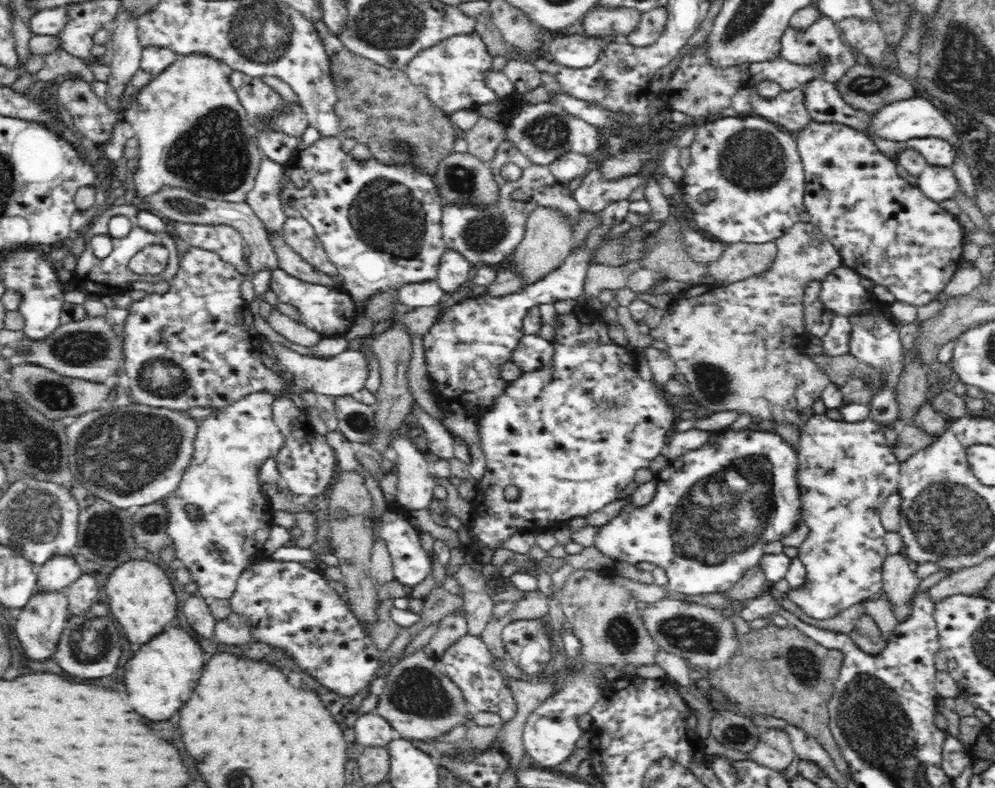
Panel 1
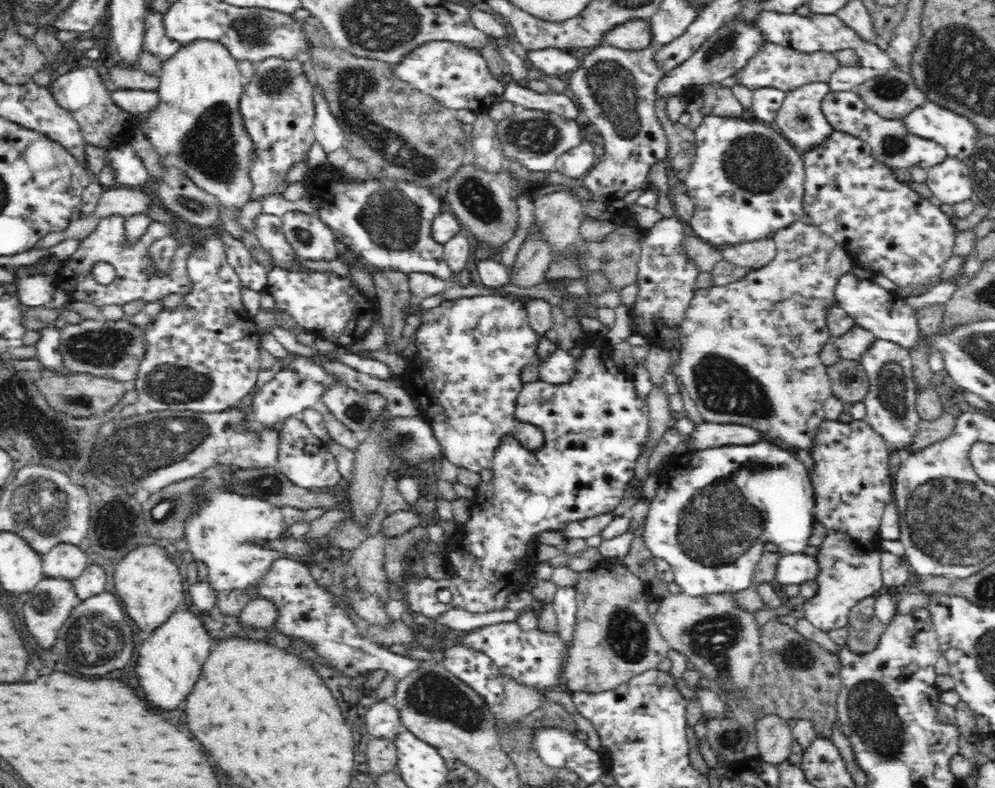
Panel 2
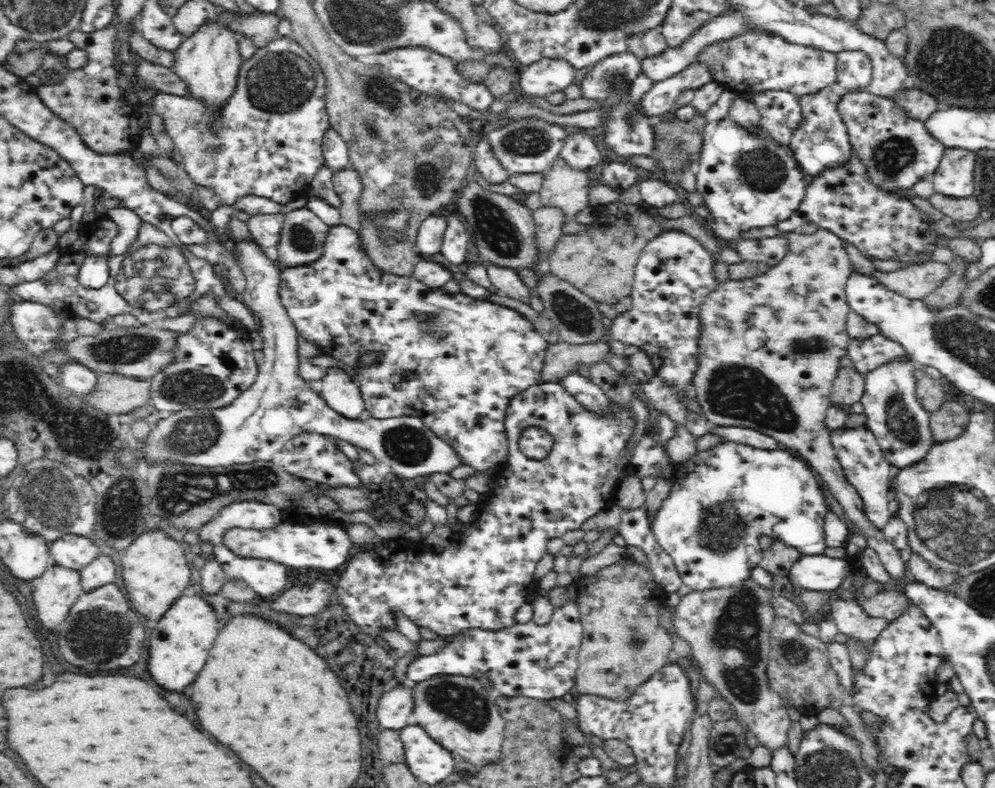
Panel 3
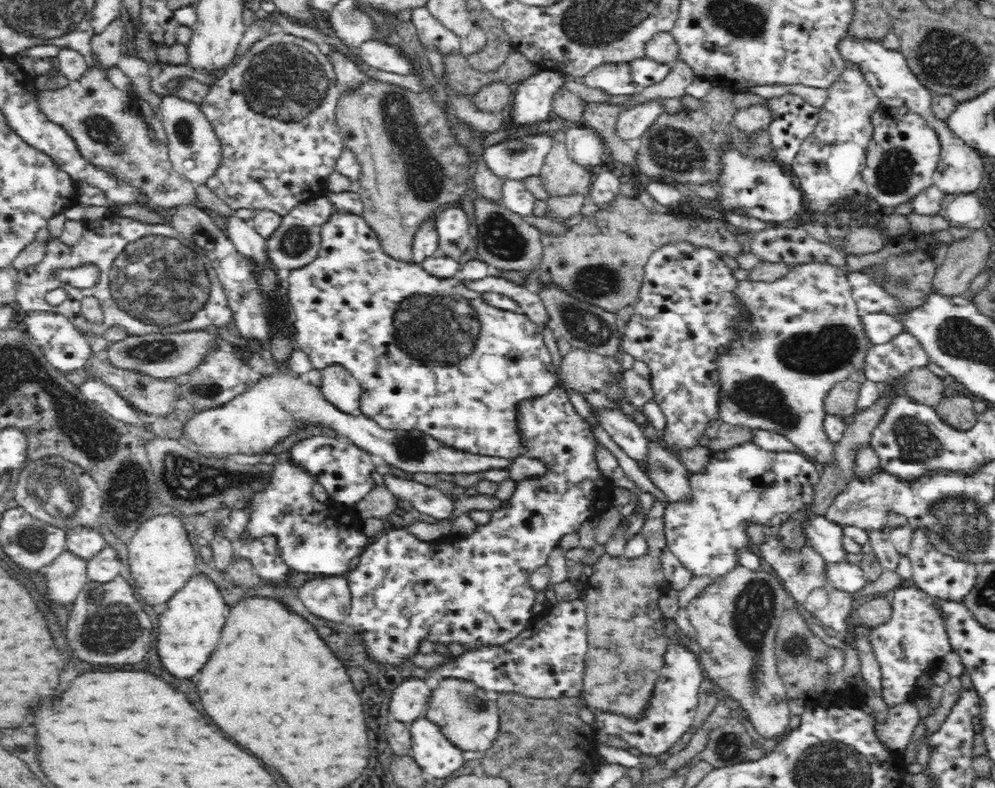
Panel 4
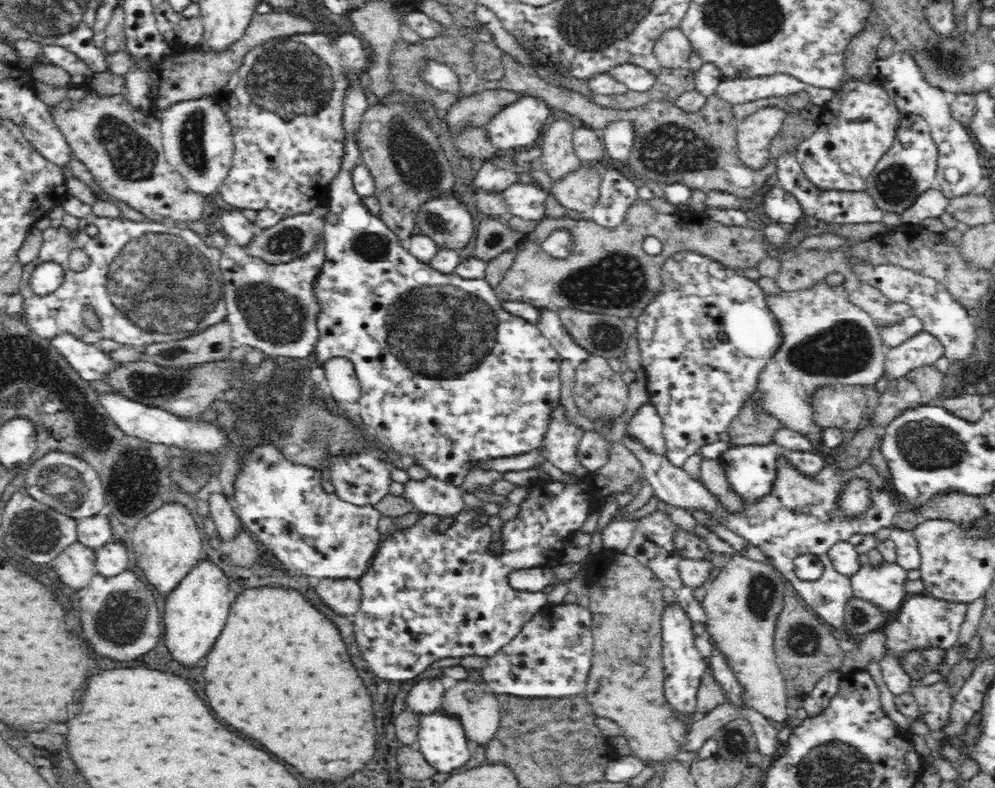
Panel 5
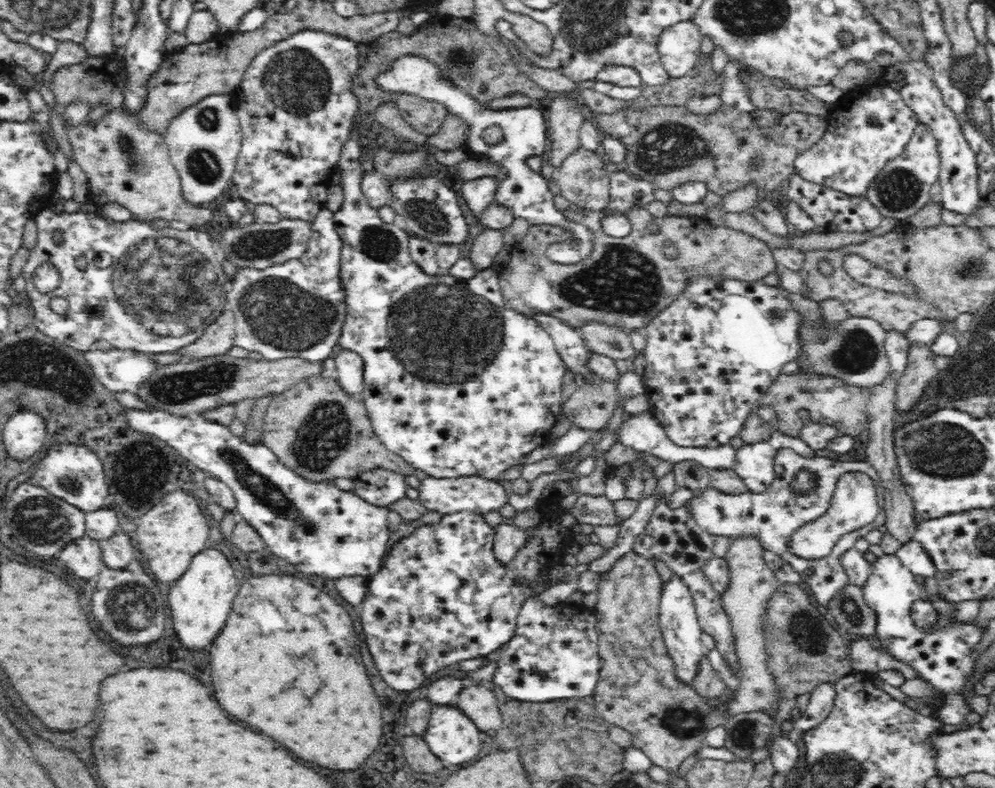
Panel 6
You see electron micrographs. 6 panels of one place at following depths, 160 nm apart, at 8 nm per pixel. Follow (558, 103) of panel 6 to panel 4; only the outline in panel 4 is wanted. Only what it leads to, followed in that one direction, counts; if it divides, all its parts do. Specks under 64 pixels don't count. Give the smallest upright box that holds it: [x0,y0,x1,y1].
[540,130,592,197]

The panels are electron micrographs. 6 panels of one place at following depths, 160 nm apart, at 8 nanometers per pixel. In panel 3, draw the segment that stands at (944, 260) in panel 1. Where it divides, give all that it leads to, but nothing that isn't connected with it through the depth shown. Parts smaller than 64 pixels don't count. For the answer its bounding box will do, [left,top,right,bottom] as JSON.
[776,154,937,266]

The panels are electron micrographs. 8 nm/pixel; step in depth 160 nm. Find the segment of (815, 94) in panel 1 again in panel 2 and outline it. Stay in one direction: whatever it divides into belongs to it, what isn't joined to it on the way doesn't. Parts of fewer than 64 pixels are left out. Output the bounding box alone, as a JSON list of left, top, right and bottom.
[822,91,947,178]

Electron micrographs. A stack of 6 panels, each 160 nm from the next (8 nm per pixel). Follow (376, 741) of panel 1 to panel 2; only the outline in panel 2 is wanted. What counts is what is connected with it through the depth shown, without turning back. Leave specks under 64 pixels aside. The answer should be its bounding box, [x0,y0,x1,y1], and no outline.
[366,697,404,739]

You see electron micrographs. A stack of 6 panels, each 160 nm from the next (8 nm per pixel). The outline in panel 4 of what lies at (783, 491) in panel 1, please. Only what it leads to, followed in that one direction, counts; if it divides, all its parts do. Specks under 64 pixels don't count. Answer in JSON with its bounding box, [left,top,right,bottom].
[665,442,846,580]

